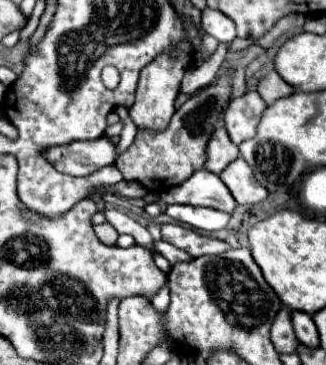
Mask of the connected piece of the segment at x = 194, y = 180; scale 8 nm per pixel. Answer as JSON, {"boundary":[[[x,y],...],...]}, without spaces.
{"boundary":[[[207,169],[195,171],[185,183],[163,191],[159,199],[167,205],[179,203],[179,205],[193,205],[193,207],[211,207],[225,213],[233,213],[237,205],[227,185],[219,179],[219,175],[209,173]]]}

